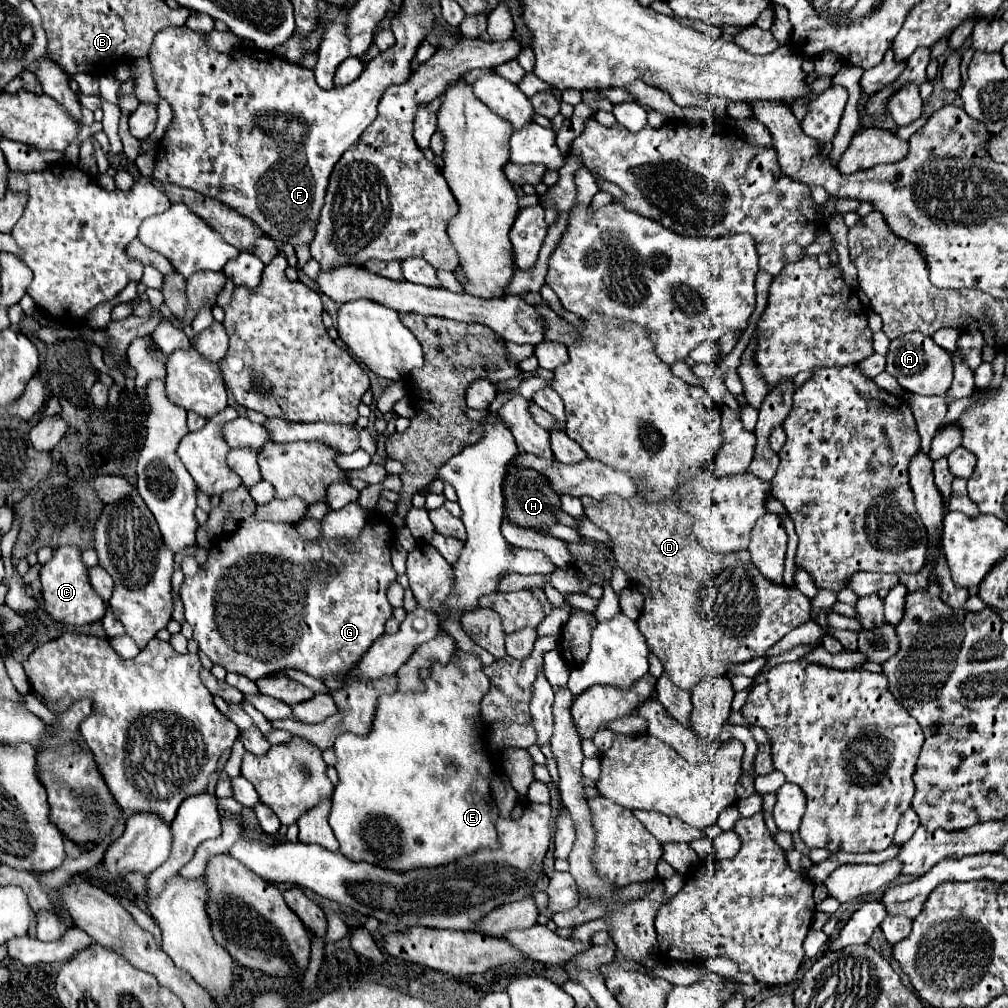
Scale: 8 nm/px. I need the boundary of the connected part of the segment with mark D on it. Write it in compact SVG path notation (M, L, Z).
M583 496L581 502L585 516L613 538L613 554L617 556L619 566L631 578L629 582L633 582L633 586L645 596L637 626L645 636L649 650L661 660L665 672L679 688L689 692L701 678L725 676L731 664L741 664L753 660L755 656L763 656L769 646L785 636L785 632L805 624L811 617L809 598L795 586L787 586L785 582L775 584L765 578L751 564L751 554L747 550L731 554L707 552L699 540L695 540L695 534L691 534L691 524L695 518L683 506L679 506L677 500L659 500L653 504L643 496L633 496L629 500L619 496L603 500Z

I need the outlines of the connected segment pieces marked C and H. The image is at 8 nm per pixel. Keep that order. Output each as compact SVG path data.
M57 546L53 550L51 560L41 568L41 588L43 588L43 600L45 610L51 614L53 620L63 624L93 624L99 622L105 612L107 604L99 594L95 594L91 582L89 582L89 568L81 560L81 548L77 546Z
M509 468L503 480L503 496L505 496L505 518L521 528L545 532L549 526L559 524L557 510L561 510L561 494L553 490L549 480L535 472L533 468Z

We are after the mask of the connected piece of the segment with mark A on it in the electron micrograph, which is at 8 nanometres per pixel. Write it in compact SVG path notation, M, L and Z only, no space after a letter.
M919 332L903 334L903 338L897 338L891 342L885 372L895 376L903 390L909 390L909 392L921 394L921 396L945 398L951 388L951 382L953 382L953 354L947 352L945 348L937 346L931 336L925 336Z

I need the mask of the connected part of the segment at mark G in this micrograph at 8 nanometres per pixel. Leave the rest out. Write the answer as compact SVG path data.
M249 516L247 520L241 520L237 524L237 530L231 532L231 536L227 534L209 550L207 562L199 566L199 572L195 576L187 576L183 586L181 586L181 600L185 604L185 618L193 626L193 638L199 642L199 648L211 658L213 664L221 664L227 672L237 672L237 674L243 674L251 680L259 680L263 676L271 676L271 674L277 674L277 672L289 670L289 668L301 670L301 672L309 674L317 680L325 680L325 678L343 680L349 674L353 674L353 670L357 668L363 654L385 632L385 622L393 614L393 608L385 596L387 586L397 578L397 572L391 566L391 542L393 542L393 528L391 528L391 524L385 522L384 518L367 522L365 528L361 530L361 534L351 544L341 544L335 540L329 542L327 538L305 540L297 532L295 524L289 524L289 522L277 522L275 524L269 520L259 520L257 516Z

